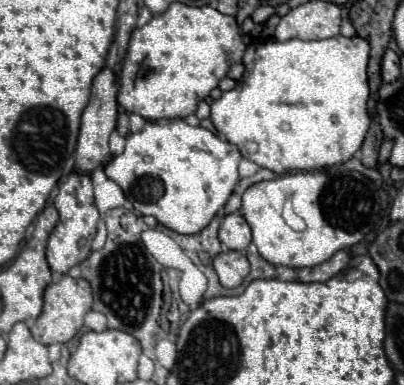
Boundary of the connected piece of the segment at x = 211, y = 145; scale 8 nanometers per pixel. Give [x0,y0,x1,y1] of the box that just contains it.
[104,119,240,235]

